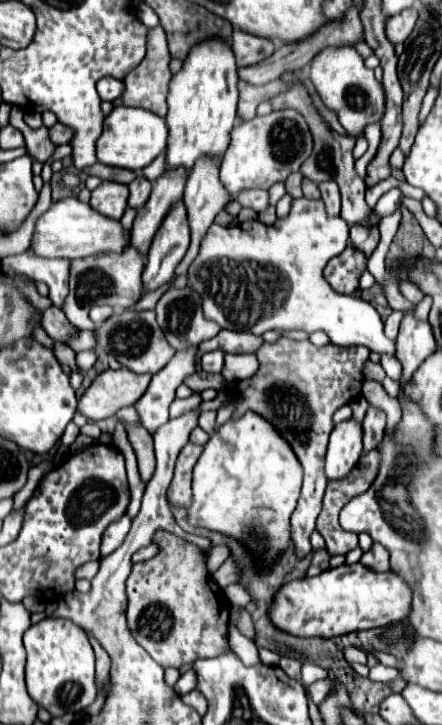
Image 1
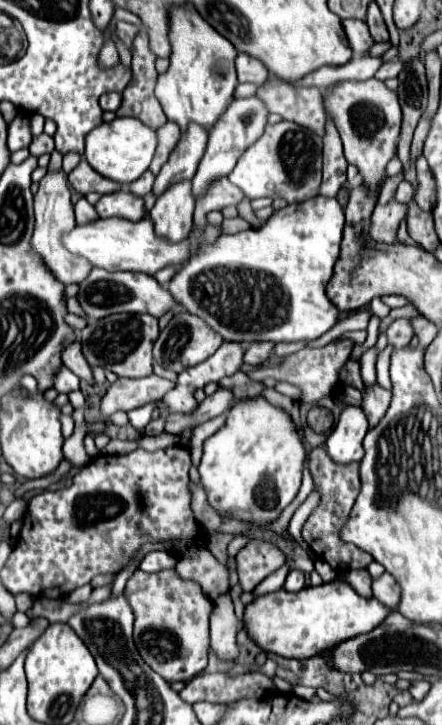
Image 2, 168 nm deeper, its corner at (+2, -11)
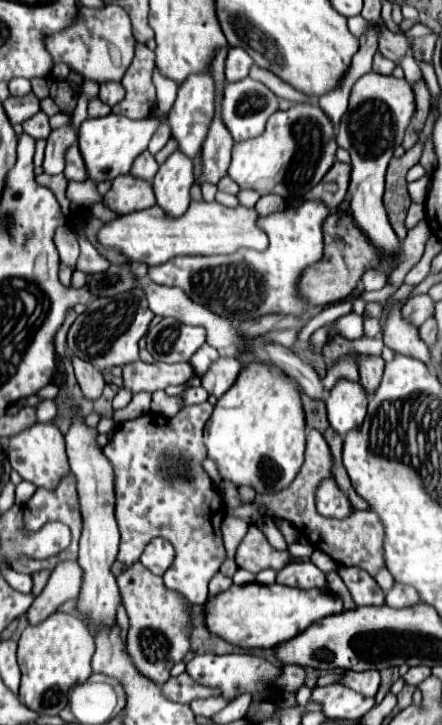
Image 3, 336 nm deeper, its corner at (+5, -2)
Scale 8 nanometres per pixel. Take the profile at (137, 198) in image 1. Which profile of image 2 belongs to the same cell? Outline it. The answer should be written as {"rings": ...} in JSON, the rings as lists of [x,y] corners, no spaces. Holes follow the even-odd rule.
{"rings":[[[145,171],[137,181],[133,181],[129,185],[129,189],[131,189],[131,193],[135,193],[139,197],[145,197],[153,189],[153,183],[155,183],[155,175],[151,171]]]}

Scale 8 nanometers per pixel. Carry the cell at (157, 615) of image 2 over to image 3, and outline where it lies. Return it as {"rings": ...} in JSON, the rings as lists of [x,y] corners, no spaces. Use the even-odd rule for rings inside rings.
{"rings":[[[140,562],[128,566],[118,578],[120,596],[130,618],[128,628],[128,654],[136,662],[136,668],[152,678],[154,682],[164,684],[170,678],[170,668],[176,662],[182,662],[190,652],[190,634],[192,634],[192,616],[190,602],[176,590],[164,586],[162,576],[152,574]]]}

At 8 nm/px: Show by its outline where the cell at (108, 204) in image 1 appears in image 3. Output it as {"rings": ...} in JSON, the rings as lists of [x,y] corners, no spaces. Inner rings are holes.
{"rings":[[[132,174],[118,176],[112,182],[112,188],[106,192],[102,202],[116,214],[144,210],[144,208],[150,208],[156,204],[152,184],[146,180],[134,178]]]}

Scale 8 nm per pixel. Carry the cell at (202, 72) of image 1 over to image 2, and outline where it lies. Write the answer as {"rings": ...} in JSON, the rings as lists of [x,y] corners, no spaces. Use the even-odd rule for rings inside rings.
{"rings":[[[191,3],[173,5],[169,9],[169,69],[157,77],[155,95],[169,119],[173,119],[181,129],[187,123],[195,121],[203,127],[213,127],[213,123],[221,117],[227,105],[233,99],[233,91],[237,85],[235,75],[235,57],[237,51],[231,47],[223,35],[219,35],[197,11]]]}

